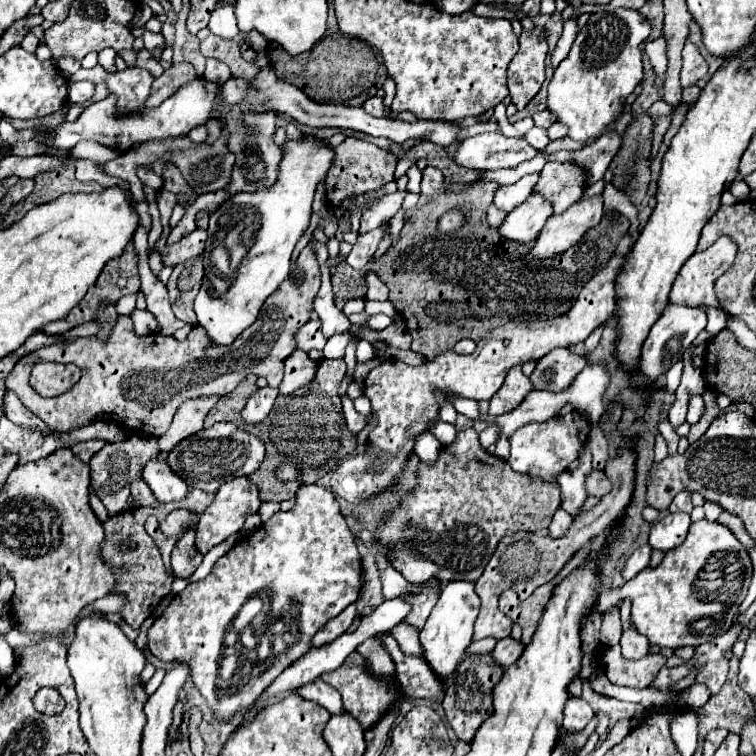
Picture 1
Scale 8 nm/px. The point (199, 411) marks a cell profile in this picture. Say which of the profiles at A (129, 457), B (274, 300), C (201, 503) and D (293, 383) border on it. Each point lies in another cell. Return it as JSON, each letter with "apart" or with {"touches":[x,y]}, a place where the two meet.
{"A":{"touches":[158,447]},"B":{"touches":[181,405]},"C":"apart","D":"apart"}

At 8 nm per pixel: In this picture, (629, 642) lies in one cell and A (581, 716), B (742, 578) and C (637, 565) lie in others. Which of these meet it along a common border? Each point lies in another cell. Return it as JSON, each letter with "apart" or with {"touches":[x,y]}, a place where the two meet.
{"A":"apart","B":{"touches":[642,634]},"C":"apart"}

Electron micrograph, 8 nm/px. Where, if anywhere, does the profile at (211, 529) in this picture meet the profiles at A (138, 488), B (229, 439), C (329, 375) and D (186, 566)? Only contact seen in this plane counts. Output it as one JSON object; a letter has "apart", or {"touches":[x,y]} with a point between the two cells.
{"A":"apart","B":{"touches":[230,480]},"C":{"touches":[256,487]},"D":{"touches":[194,541]}}

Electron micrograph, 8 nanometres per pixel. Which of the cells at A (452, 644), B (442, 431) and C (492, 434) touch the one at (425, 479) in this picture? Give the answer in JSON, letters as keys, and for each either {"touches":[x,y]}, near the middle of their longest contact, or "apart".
{"A":{"touches":[459,580]},"B":{"touches":[452,442]},"C":{"touches":[480,443]}}

